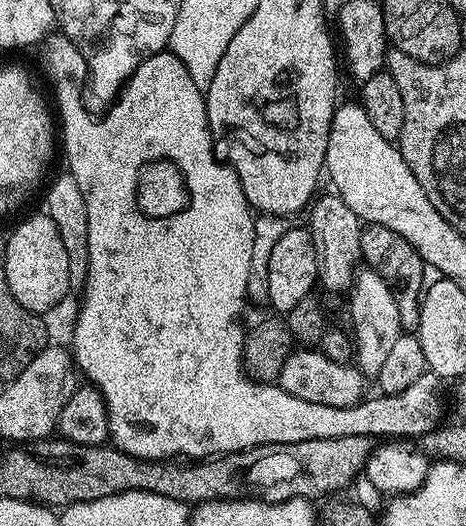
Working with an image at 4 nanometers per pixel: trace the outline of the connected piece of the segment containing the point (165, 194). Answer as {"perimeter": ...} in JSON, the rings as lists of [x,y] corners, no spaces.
{"perimeter":[[[53,35],[44,42],[43,50],[45,49],[45,65],[49,68],[49,77],[53,80],[53,93],[57,96],[57,109],[59,114],[59,133],[65,136],[65,157],[69,160],[67,165],[67,172],[75,179],[75,183],[79,183],[79,191],[83,191],[83,203],[87,203],[87,259],[89,266],[87,267],[87,279],[85,280],[85,287],[80,294],[81,297],[81,310],[77,313],[77,322],[73,325],[73,345],[71,344],[71,352],[73,355],[73,364],[79,370],[80,376],[86,377],[88,384],[92,388],[98,389],[101,392],[101,398],[105,401],[107,407],[107,415],[109,416],[109,435],[112,444],[118,449],[122,449],[127,455],[135,455],[142,457],[148,461],[163,461],[166,459],[208,459],[226,453],[240,453],[247,449],[255,449],[259,445],[282,445],[283,443],[303,443],[307,439],[339,439],[347,435],[363,435],[364,437],[382,437],[387,439],[419,439],[422,434],[430,433],[433,429],[438,428],[442,424],[443,418],[441,416],[445,413],[445,385],[446,382],[442,378],[437,377],[435,374],[426,371],[423,375],[419,375],[419,379],[415,379],[415,383],[411,383],[411,387],[407,387],[404,391],[398,393],[381,393],[378,396],[378,401],[372,395],[366,396],[357,405],[351,407],[323,407],[323,403],[307,403],[307,399],[295,399],[295,395],[291,395],[287,391],[283,391],[280,384],[266,383],[259,380],[254,380],[245,371],[245,334],[247,332],[246,326],[241,326],[241,312],[244,311],[245,305],[247,306],[247,298],[249,292],[247,291],[247,283],[249,282],[249,272],[251,271],[251,247],[255,239],[255,227],[253,222],[255,220],[254,210],[249,208],[247,203],[247,195],[243,195],[243,187],[239,183],[239,175],[235,170],[226,165],[224,161],[218,161],[217,156],[213,154],[213,136],[209,130],[207,123],[207,107],[205,106],[205,94],[199,87],[195,87],[195,79],[191,79],[191,75],[187,71],[187,67],[183,65],[180,59],[171,51],[162,51],[160,53],[152,53],[150,57],[140,61],[137,69],[125,82],[118,98],[108,106],[107,112],[109,117],[105,117],[102,121],[93,122],[93,117],[89,114],[89,109],[85,106],[86,98],[83,96],[83,78],[86,76],[87,69],[85,64],[85,56],[79,51],[79,47],[75,47],[75,43],[70,41],[64,35]]]}

